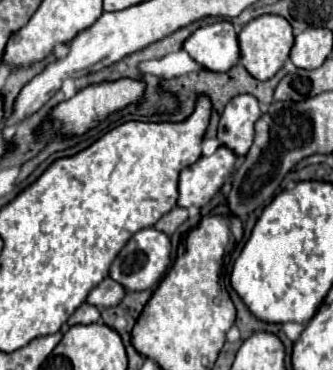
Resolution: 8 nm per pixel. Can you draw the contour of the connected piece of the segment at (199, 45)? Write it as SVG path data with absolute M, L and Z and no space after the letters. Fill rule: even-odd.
M227 20L201 26L185 40L183 50L213 72L229 72L241 60L237 30Z

